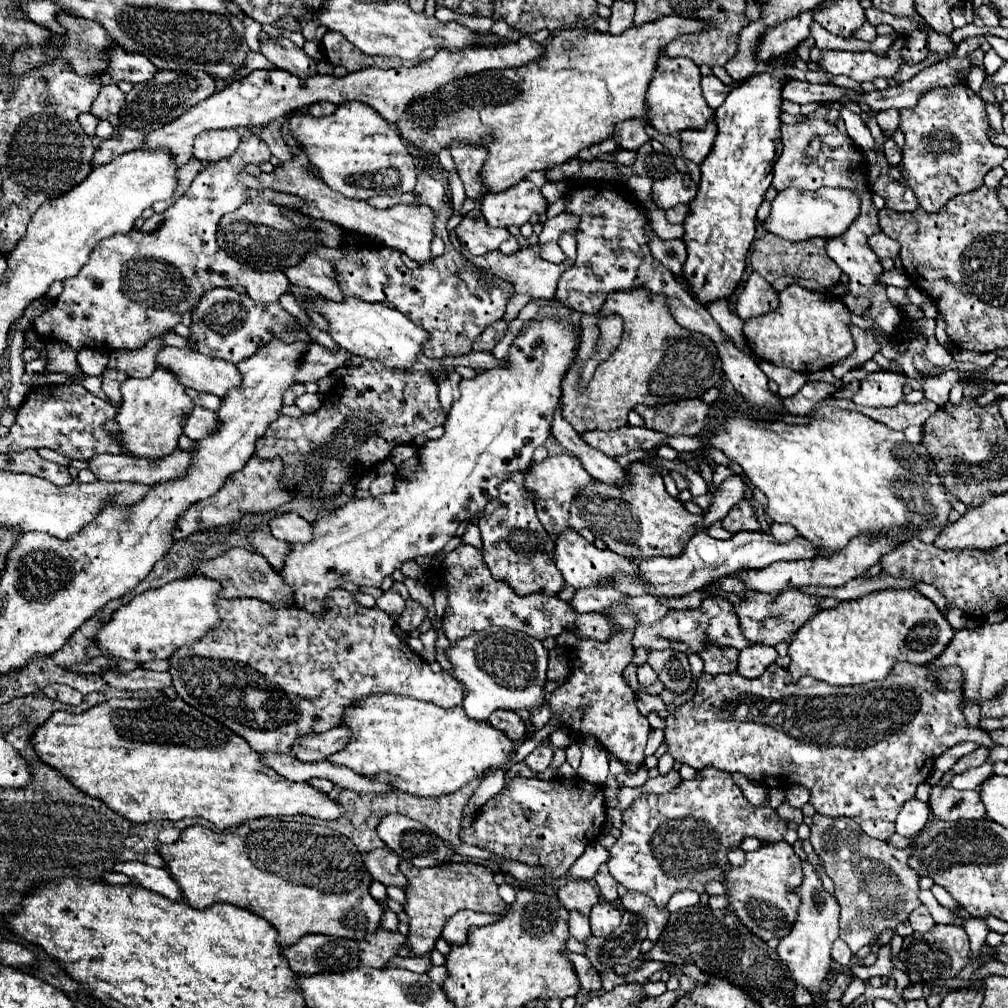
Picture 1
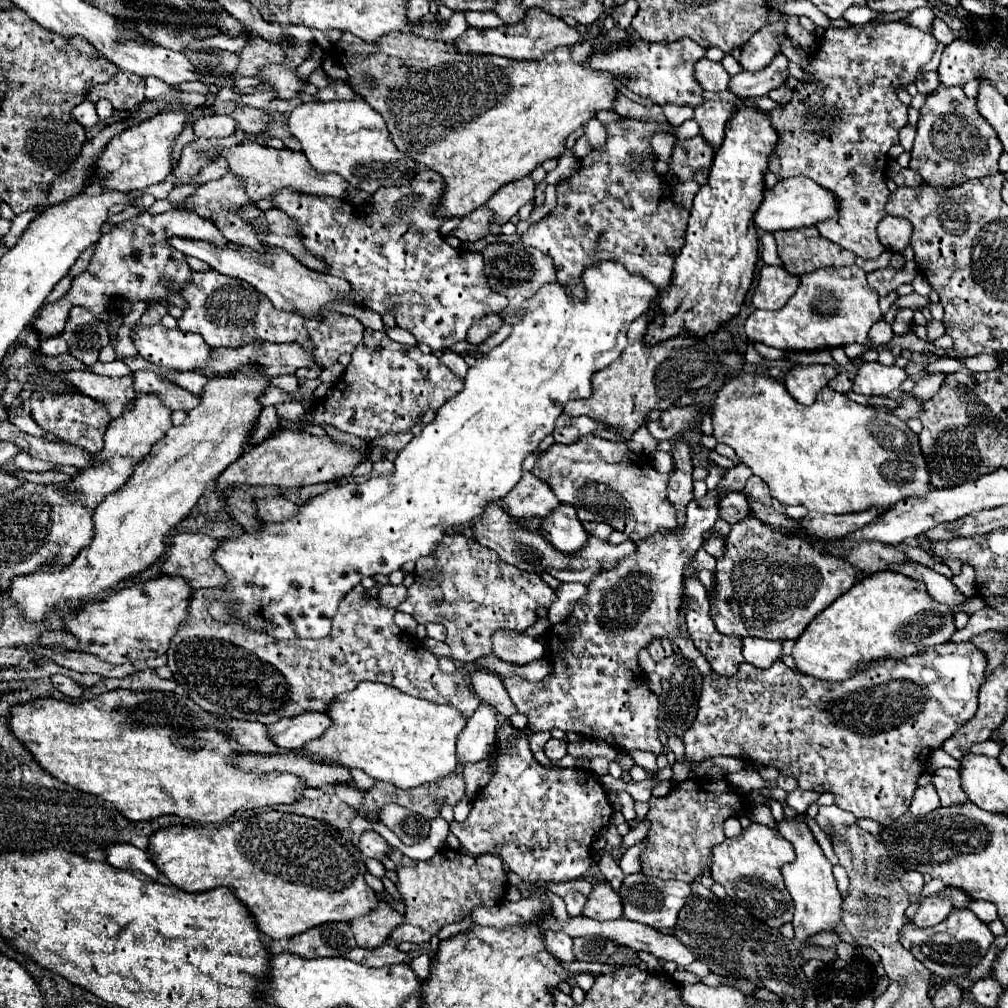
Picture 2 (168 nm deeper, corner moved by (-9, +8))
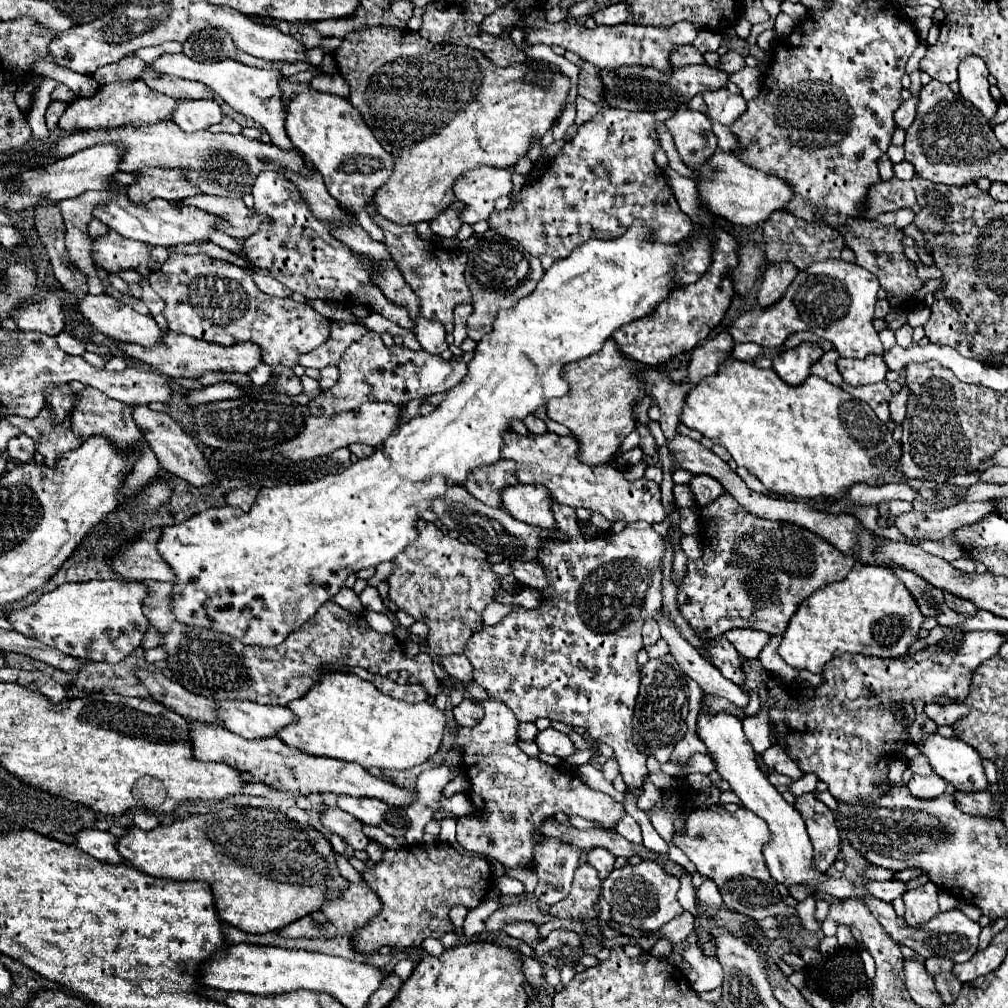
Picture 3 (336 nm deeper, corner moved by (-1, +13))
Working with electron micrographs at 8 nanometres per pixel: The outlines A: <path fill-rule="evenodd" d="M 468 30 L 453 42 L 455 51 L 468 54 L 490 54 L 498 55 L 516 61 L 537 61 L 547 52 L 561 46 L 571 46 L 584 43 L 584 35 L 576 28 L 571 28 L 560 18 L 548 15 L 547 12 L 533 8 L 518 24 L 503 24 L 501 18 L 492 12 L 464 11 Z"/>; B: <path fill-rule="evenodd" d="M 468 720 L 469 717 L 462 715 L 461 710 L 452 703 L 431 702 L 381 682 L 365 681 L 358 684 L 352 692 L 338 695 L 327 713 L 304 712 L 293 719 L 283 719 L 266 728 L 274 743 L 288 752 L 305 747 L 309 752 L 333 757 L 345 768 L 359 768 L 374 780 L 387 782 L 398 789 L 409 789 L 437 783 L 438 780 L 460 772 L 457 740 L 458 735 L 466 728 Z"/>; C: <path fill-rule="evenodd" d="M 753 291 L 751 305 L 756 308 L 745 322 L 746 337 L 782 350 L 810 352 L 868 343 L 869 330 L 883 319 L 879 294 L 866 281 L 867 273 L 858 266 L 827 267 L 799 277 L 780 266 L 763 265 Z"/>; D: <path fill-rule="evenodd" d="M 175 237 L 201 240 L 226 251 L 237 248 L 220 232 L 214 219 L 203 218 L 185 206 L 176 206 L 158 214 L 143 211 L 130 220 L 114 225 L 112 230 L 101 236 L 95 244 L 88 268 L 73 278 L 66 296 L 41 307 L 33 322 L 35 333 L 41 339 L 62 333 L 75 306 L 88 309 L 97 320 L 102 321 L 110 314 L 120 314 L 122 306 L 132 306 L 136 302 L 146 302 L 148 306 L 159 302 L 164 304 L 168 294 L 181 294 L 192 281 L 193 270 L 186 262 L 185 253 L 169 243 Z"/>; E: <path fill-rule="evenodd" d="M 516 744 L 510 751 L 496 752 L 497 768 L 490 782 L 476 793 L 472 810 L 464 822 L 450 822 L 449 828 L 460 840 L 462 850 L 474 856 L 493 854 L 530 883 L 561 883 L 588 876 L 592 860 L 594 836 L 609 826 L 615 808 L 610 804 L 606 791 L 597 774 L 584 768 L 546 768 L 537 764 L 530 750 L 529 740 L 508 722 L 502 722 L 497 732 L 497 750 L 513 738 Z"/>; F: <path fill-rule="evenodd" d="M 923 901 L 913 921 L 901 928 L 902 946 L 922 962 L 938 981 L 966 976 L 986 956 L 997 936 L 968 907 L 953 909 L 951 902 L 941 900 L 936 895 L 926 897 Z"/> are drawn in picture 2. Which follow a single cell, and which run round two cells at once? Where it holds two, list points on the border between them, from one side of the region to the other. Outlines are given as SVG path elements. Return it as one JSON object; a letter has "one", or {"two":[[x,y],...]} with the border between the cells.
{"A":{"two":[[502,25],[483,28],[470,27]]},"B":{"two":[[327,713],[332,721],[332,726],[316,739],[311,739],[305,746]]},"C":{"two":[[799,277],[799,283],[795,291],[784,305],[777,309],[756,309]]},"D":"one","E":"one","F":{"two":[[952,908],[935,925],[921,927],[911,922]]}}

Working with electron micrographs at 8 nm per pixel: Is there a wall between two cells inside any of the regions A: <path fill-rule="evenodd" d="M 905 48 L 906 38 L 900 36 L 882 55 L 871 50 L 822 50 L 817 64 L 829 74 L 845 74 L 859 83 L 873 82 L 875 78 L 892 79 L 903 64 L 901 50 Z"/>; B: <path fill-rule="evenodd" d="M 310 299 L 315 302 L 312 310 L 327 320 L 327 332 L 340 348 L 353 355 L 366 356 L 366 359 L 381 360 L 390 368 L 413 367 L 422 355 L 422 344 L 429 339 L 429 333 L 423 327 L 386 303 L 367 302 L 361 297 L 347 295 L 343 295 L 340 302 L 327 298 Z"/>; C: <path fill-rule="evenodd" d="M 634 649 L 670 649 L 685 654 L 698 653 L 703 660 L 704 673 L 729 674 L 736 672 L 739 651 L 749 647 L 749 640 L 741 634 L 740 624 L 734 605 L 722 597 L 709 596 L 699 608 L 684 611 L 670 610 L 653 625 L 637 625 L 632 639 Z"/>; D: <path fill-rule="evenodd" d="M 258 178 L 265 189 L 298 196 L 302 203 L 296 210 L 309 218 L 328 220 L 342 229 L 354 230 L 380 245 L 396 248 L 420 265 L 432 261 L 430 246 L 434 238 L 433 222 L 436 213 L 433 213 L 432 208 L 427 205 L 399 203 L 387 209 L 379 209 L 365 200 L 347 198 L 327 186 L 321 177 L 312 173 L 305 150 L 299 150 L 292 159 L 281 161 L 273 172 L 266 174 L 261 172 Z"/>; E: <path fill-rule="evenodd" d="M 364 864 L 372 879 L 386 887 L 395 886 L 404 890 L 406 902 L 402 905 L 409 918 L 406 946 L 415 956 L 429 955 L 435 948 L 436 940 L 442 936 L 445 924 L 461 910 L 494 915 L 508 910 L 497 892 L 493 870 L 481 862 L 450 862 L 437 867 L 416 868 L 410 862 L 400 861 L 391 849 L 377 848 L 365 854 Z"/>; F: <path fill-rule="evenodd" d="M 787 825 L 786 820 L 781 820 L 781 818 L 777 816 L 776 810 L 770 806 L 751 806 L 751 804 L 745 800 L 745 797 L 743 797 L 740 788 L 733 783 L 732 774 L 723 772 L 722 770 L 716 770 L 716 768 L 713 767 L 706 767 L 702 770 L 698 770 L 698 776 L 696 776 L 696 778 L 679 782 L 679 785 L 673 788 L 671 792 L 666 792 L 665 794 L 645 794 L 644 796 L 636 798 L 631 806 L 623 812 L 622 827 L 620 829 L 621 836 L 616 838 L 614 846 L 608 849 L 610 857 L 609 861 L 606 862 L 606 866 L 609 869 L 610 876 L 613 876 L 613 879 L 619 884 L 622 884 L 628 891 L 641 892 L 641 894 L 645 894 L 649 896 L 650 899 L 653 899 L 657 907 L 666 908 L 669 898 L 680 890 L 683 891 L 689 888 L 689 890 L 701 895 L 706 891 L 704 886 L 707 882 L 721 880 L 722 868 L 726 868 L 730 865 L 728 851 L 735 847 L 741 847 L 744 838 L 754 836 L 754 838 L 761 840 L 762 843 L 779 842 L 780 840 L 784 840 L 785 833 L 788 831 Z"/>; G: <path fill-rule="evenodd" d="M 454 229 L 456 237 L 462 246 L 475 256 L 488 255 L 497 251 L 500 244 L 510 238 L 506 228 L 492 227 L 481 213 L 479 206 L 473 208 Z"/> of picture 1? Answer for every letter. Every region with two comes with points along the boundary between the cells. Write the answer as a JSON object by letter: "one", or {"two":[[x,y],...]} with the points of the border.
{"A":"one","B":"one","C":{"two":[[738,651],[732,646],[716,646],[709,642],[698,653]]},"D":"one","E":{"two":[[400,861],[398,869],[404,875],[406,882],[404,891]]},"F":"one","G":"one"}

